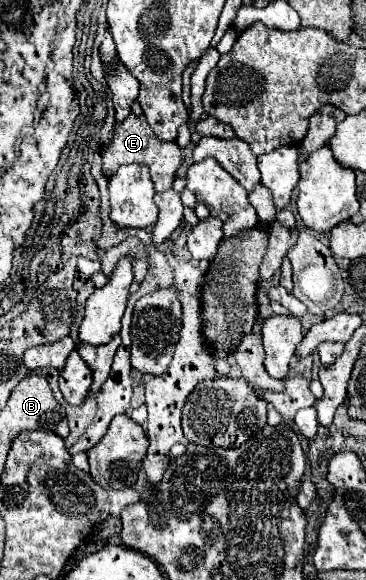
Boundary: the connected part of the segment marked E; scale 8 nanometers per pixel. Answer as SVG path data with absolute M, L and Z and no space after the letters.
M130 112L126 116L126 120L122 124L116 124L112 134L110 134L110 144L102 154L102 174L106 178L114 176L116 170L122 164L144 164L150 170L150 178L156 184L154 190L156 192L163 192L172 188L172 182L176 178L176 170L182 164L182 150L178 148L176 142L164 142L160 140L152 128L148 126L148 122L144 120L144 116L136 116L134 112Z

